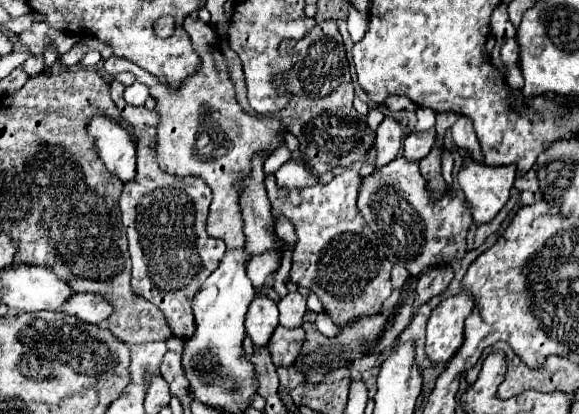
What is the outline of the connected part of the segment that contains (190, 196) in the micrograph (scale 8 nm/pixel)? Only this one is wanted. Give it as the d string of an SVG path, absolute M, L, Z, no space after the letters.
M120 81L110 83L110 97L114 99L114 105L118 107L120 115L136 127L140 141L138 141L138 173L136 179L130 183L124 183L124 191L120 197L120 209L122 209L122 221L124 229L128 233L128 249L130 249L130 259L132 259L132 291L146 301L154 303L168 319L174 335L178 339L188 339L194 333L194 315L190 311L190 299L198 291L198 287L210 277L210 273L216 271L224 257L224 243L222 239L214 239L206 233L206 217L208 217L208 207L212 201L212 191L202 183L202 179L178 179L172 175L166 175L158 163L154 163L154 149L152 149L152 139L154 131L158 127L158 115L146 107L132 107L124 101L124 91L126 86Z

